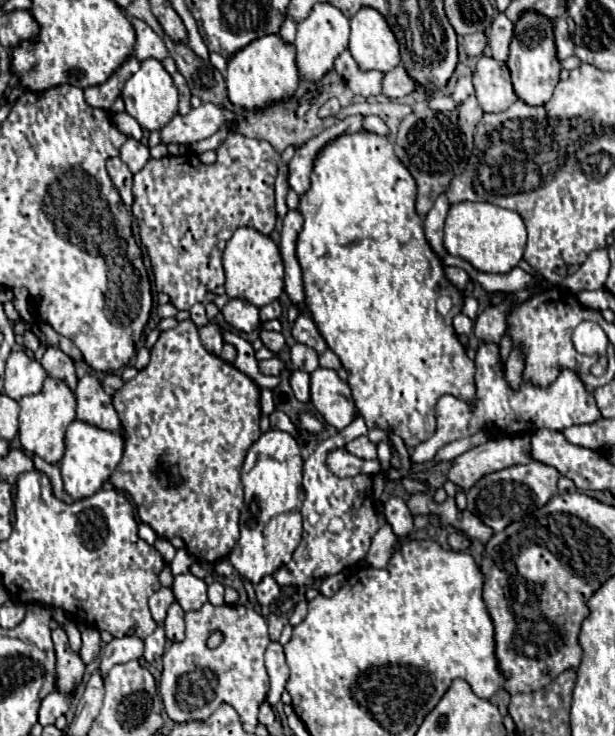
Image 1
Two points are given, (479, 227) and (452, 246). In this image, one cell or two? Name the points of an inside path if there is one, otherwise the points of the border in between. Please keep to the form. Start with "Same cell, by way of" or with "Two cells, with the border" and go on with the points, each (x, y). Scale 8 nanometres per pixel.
Same cell, by way of (467, 220), (455, 227), (449, 238)

